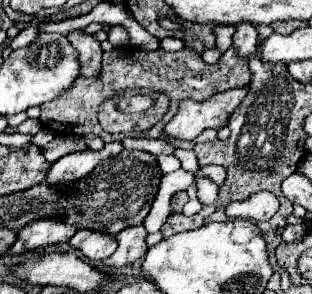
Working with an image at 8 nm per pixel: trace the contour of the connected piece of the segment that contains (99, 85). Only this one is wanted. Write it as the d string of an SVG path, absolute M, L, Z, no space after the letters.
M124 46L124 48L114 48L110 52L102 54L102 70L100 78L78 78L76 84L72 84L72 88L68 88L68 92L62 92L60 96L56 96L56 100L46 102L40 114L40 120L46 128L58 132L58 134L74 134L74 136L84 136L84 134L96 134L100 136L105 143L114 141L122 141L125 137L124 133L118 135L105 133L100 130L98 124L98 108L100 104L111 98L113 94L122 92L122 90L130 90L130 88L146 88L146 90L154 90L154 92L164 92L170 96L170 105L167 112L163 116L162 122L158 122L154 128L150 128L148 132L144 132L146 138L166 138L170 144L174 144L176 148L192 148L198 142L208 142L216 138L216 130L214 128L206 128L200 136L192 141L183 141L172 136L164 134L164 126L176 114L176 108L180 106L180 100L192 98L196 102L204 102L210 96L230 90L230 88L240 88L250 84L250 70L248 70L248 60L240 60L240 56L236 56L236 48L228 48L224 52L224 58L210 66L206 64L196 52L184 48L180 52L164 52L164 50L156 50L156 52L146 52L140 48L132 48L132 46Z

